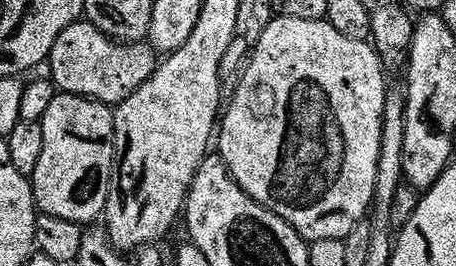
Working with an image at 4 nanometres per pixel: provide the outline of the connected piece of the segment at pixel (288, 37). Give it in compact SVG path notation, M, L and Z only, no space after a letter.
M278 16L270 21L258 41L253 43L251 50L254 51L250 54L250 63L247 64L246 71L243 72L242 79L234 90L234 99L231 102L229 99L216 130L217 154L222 157L228 172L249 198L283 218L301 238L306 239L307 243L333 243L348 239L355 227L371 213L376 188L378 157L382 143L382 113L388 97L385 74L387 71L378 56L378 51L369 41L361 42L352 40L349 36L340 36L340 32L336 32L336 28L332 28L332 24L325 20L317 22L285 16Z

